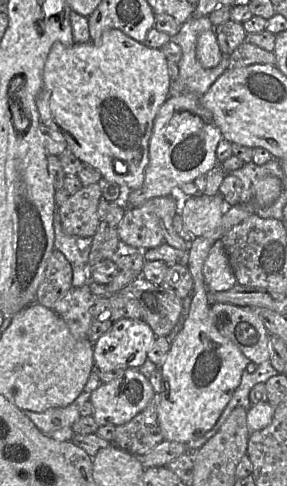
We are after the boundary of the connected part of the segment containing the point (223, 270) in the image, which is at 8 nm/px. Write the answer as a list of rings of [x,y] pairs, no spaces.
[[[221,240],[211,247],[203,265],[203,276],[210,291],[227,291],[238,284]]]

